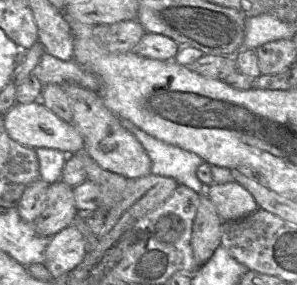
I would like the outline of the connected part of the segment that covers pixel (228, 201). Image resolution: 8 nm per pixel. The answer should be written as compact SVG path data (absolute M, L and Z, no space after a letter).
M236 181L212 184L206 192L223 221L235 221L254 213L258 205L254 197Z

